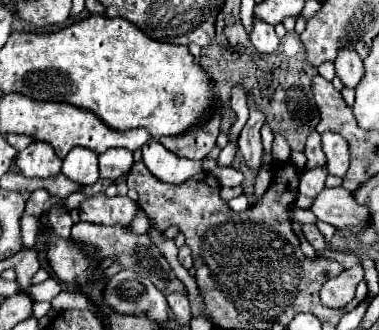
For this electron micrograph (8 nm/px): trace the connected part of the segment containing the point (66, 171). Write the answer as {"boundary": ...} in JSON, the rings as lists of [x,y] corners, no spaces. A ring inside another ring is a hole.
{"boundary":[[[75,147],[63,161],[63,175],[81,185],[93,185],[99,179],[97,153],[91,149]]]}

